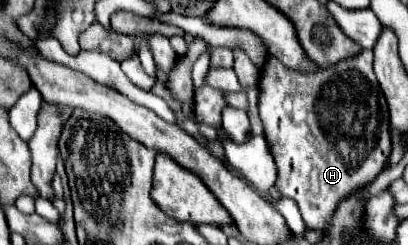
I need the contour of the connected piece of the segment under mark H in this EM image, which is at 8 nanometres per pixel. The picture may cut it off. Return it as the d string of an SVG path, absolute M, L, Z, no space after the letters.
M363 48L353 56L353 62L341 60L335 66L317 66L311 72L287 70L283 62L269 56L259 78L259 116L277 164L275 188L297 202L307 228L329 228L339 202L369 186L389 162L391 124L387 120L387 100L373 74L373 50Z

